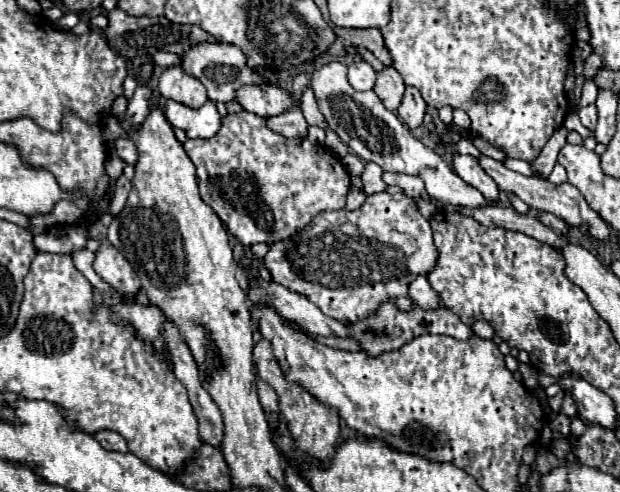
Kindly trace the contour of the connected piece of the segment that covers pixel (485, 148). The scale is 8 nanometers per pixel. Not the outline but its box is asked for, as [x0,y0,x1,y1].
[470,137,506,161]

